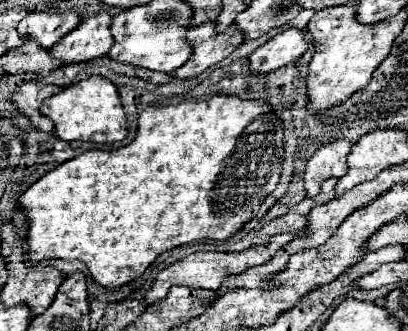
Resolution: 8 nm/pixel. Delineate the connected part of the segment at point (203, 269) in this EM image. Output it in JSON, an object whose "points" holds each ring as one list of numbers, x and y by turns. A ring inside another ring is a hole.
{"points":[[302,231,274,235,274,237,270,239,270,243,268,243,268,245,250,247,250,249,244,249,244,251,238,251,238,253,196,251,196,253,192,253,192,255,188,255,188,257,184,257,184,259,180,259,180,261,172,263,172,265,164,267,164,269,158,273,158,277,156,277,156,281,152,283,150,291,144,295,144,305,152,305,152,303,160,301,160,299,170,291,170,287,172,287,172,285,186,285,186,287,212,289,212,291,216,291,216,289,222,285,222,281,224,281,224,277,226,277,226,275,238,275,238,273,246,271,248,267,254,267,254,265,262,265,262,263,266,263,266,261,268,261,268,259,270,259,270,257,272,257,280,247,284,247,288,241,292,241,292,239,294,239,296,235,300,235,300,233,302,233]]}

